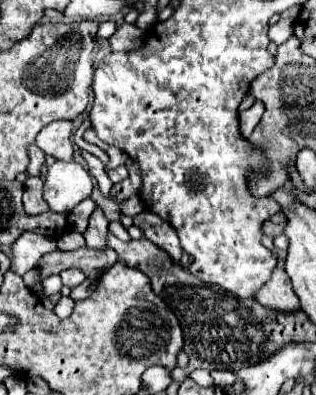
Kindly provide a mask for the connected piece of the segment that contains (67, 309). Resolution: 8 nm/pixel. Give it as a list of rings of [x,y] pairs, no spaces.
[[[60,297],[60,301],[56,303],[54,307],[54,313],[60,317],[60,319],[66,319],[70,313],[72,313],[72,307],[74,307],[74,301],[70,297]]]

